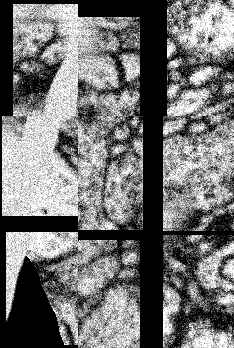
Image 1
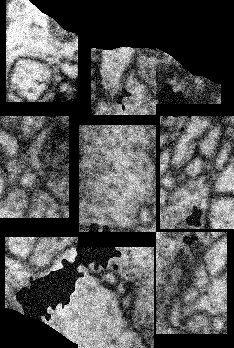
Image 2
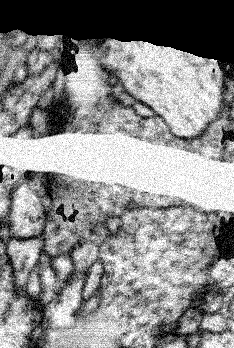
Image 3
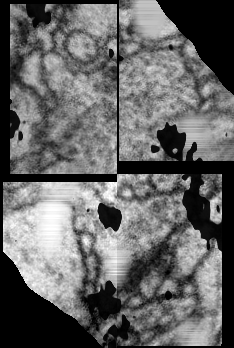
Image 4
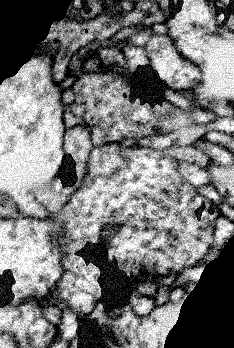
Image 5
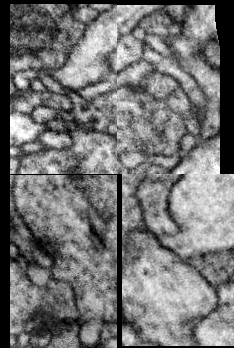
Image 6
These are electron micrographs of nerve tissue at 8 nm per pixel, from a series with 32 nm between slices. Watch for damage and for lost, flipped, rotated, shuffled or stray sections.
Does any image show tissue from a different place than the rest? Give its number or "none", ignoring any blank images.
none

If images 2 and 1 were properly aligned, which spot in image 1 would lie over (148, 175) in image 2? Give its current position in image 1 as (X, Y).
(176, 138)

